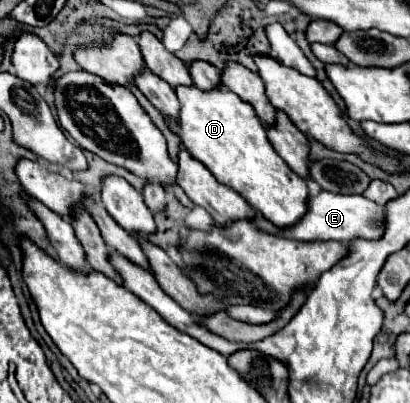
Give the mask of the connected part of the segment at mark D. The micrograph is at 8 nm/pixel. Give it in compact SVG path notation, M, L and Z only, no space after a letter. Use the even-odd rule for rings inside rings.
M178 85L174 91L180 101L180 113L178 117L164 117L164 121L182 139L188 153L204 163L220 183L238 191L274 225L294 225L306 213L306 181L288 169L286 161L274 151L252 105L224 87L204 91L196 85Z

